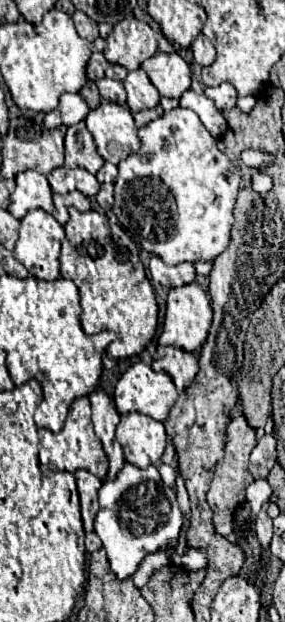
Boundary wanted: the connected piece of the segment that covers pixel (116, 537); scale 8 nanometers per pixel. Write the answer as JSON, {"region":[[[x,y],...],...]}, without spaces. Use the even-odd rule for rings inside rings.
{"region":[[[125,463],[115,479],[103,479],[99,489],[99,513],[95,517],[94,532],[107,551],[111,571],[119,581],[135,575],[141,561],[157,551],[167,551],[171,563],[179,563],[177,543],[183,525],[183,513],[177,505],[175,491],[167,487],[157,469],[147,469]]]}

